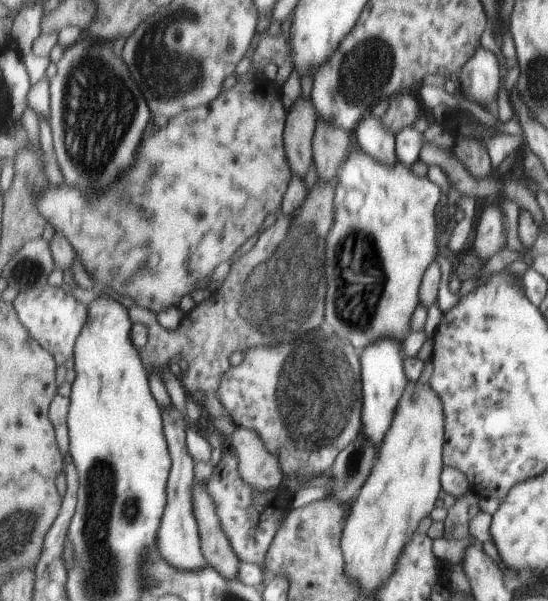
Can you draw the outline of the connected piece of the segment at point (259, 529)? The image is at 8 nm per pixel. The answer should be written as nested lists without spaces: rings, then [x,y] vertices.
[[[230,445],[222,453],[221,460],[213,467],[213,474],[207,482],[207,489],[214,500],[222,529],[230,540],[233,551],[242,562],[265,567],[266,556],[274,538],[277,537],[284,515],[288,515],[291,495],[281,485],[266,493],[249,484],[242,476],[238,456]]]

